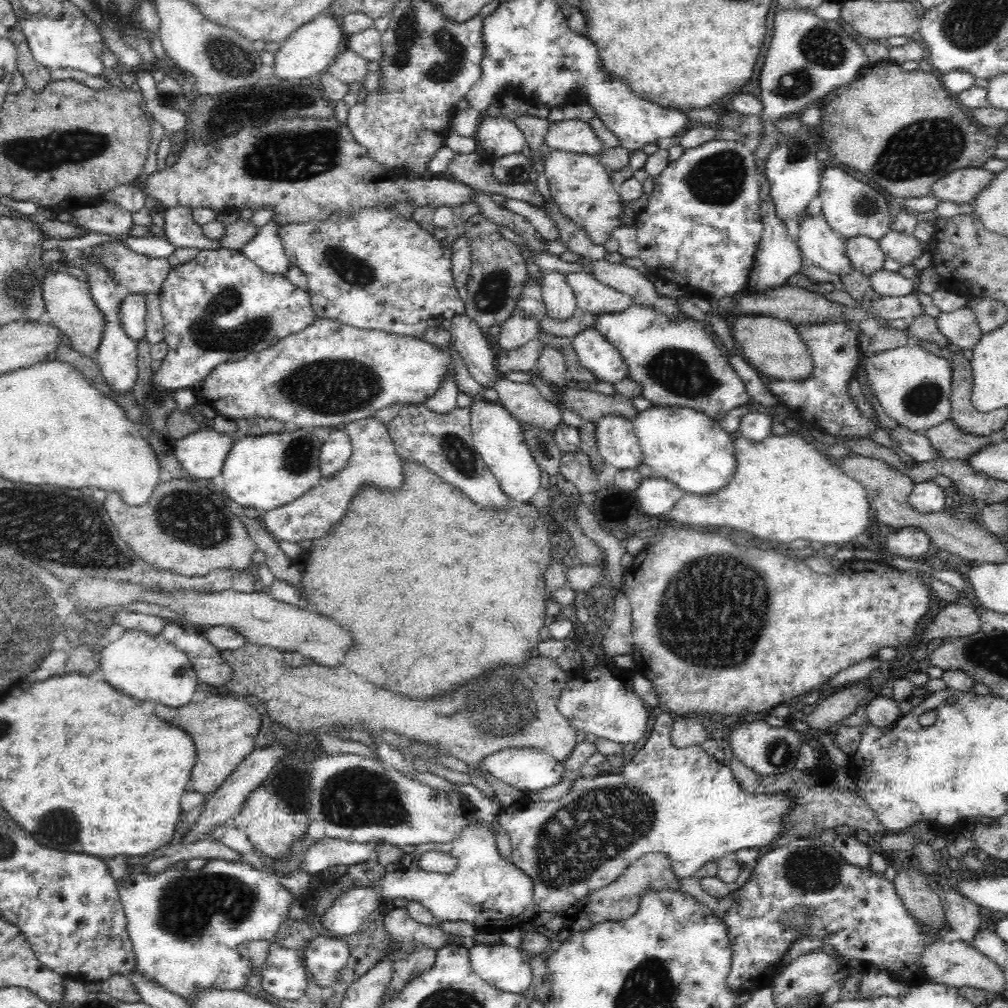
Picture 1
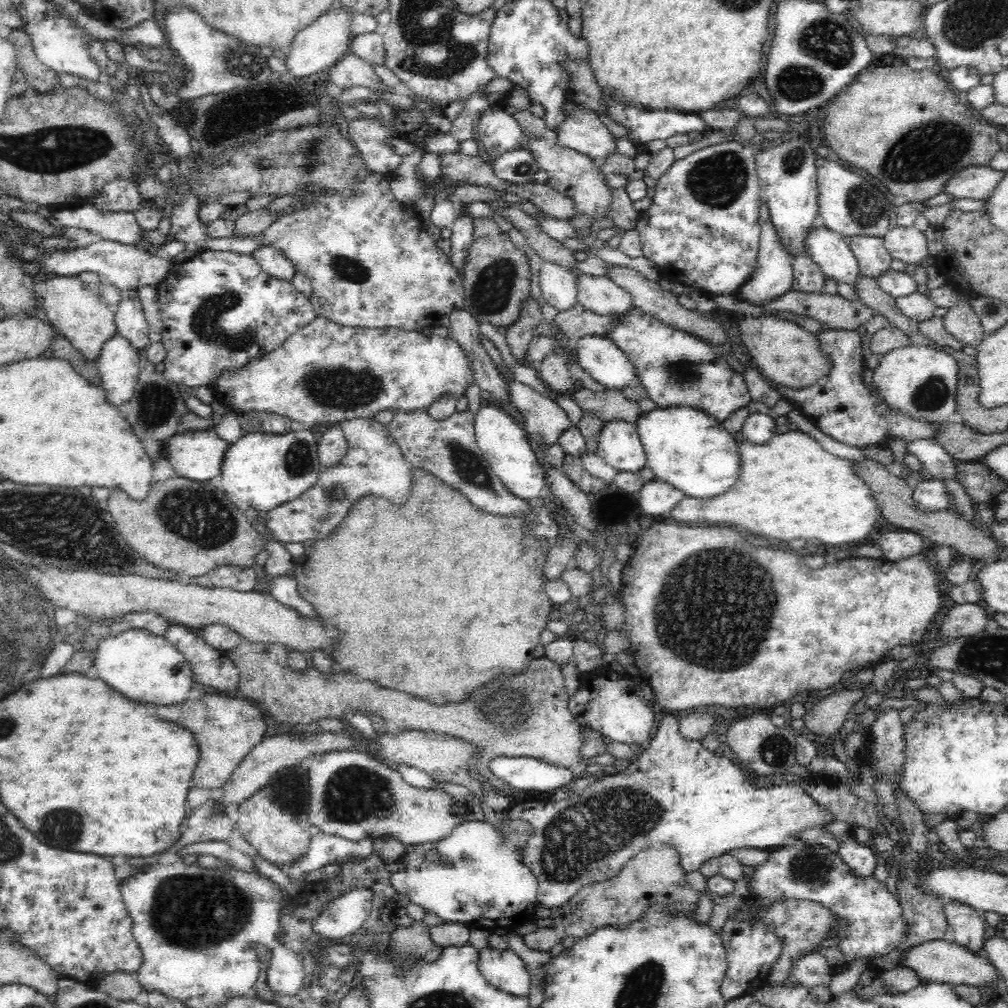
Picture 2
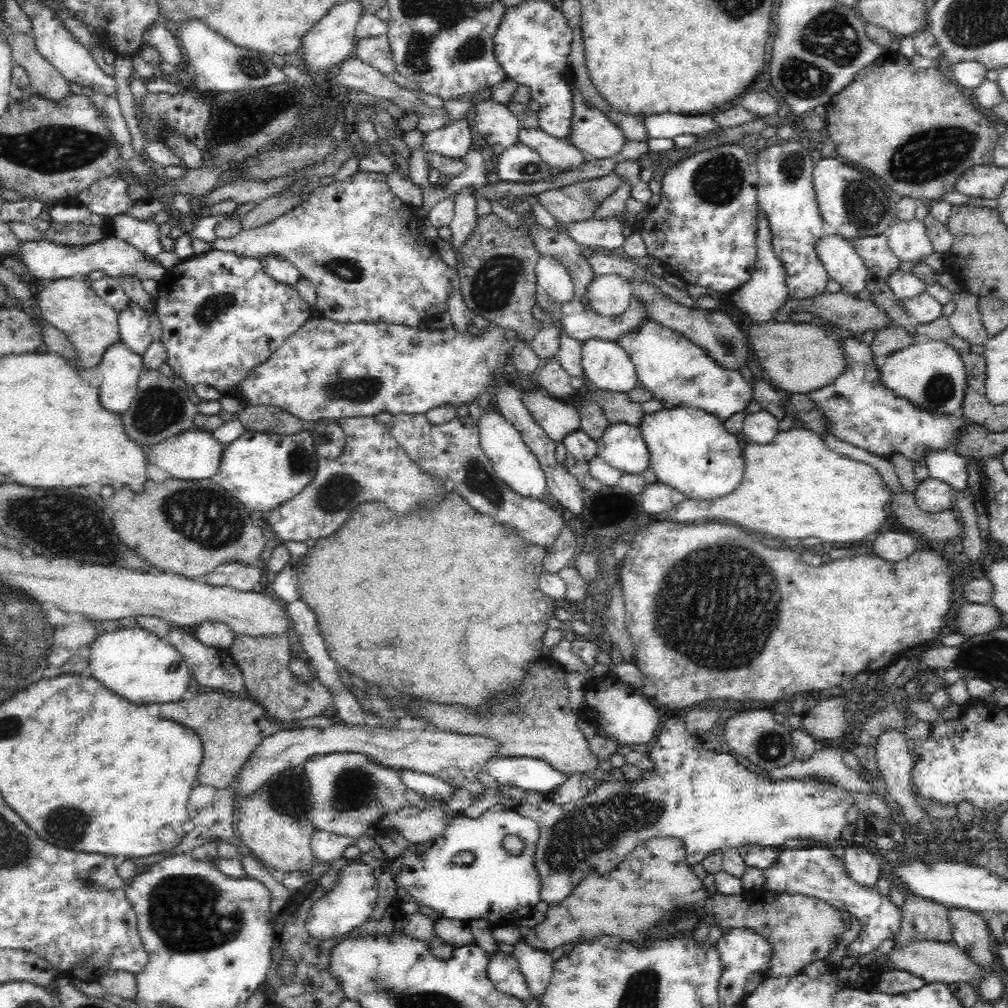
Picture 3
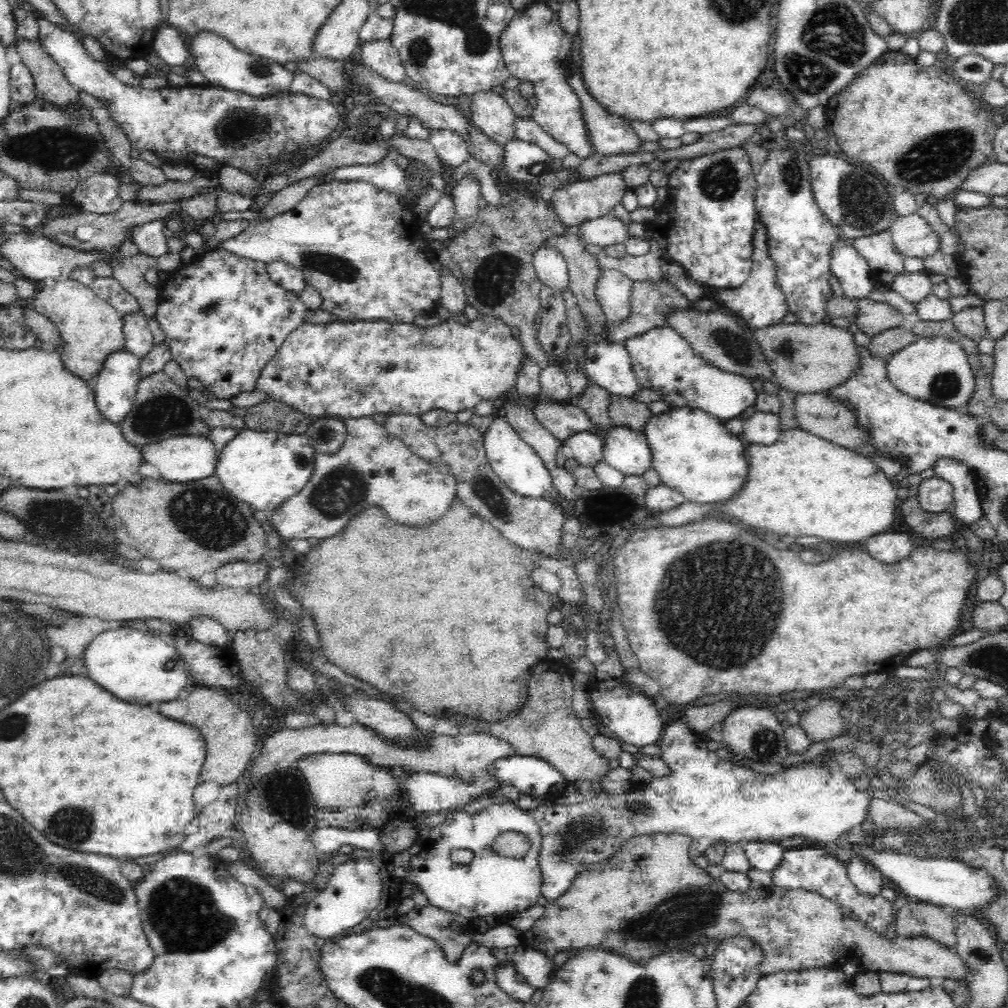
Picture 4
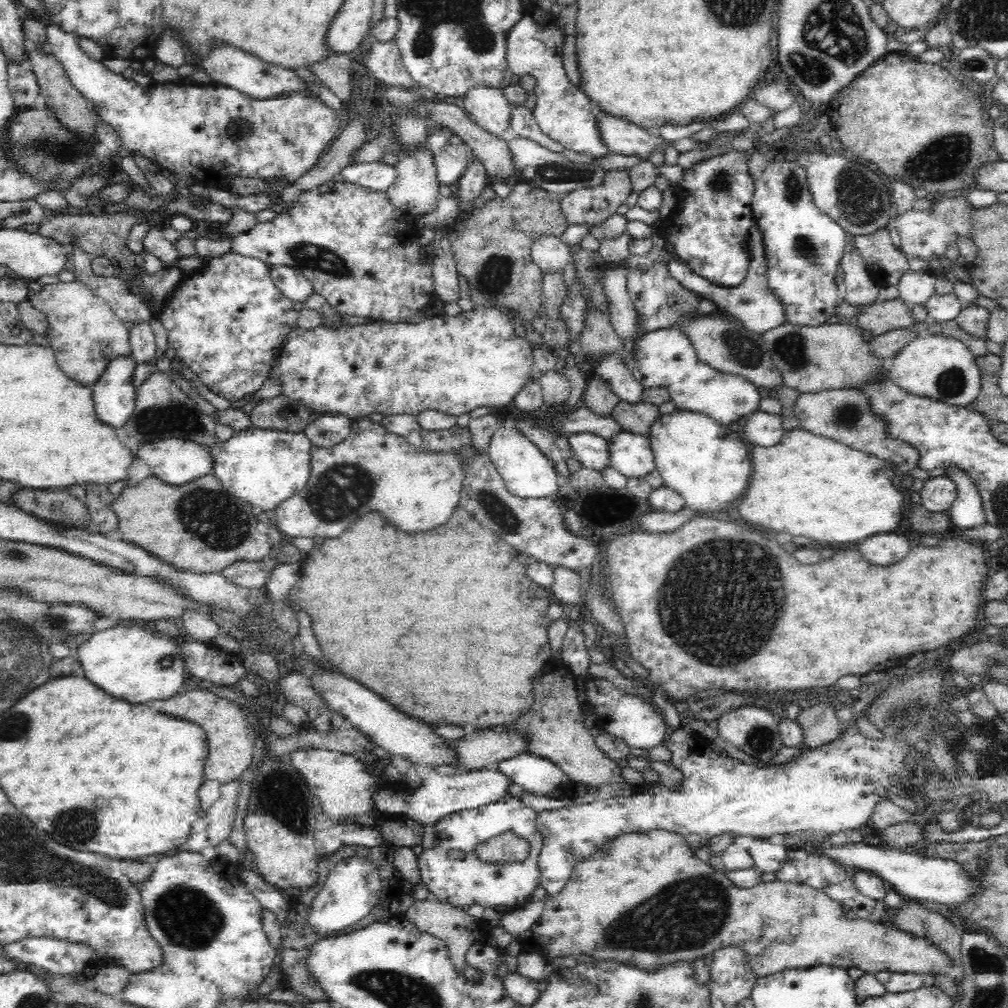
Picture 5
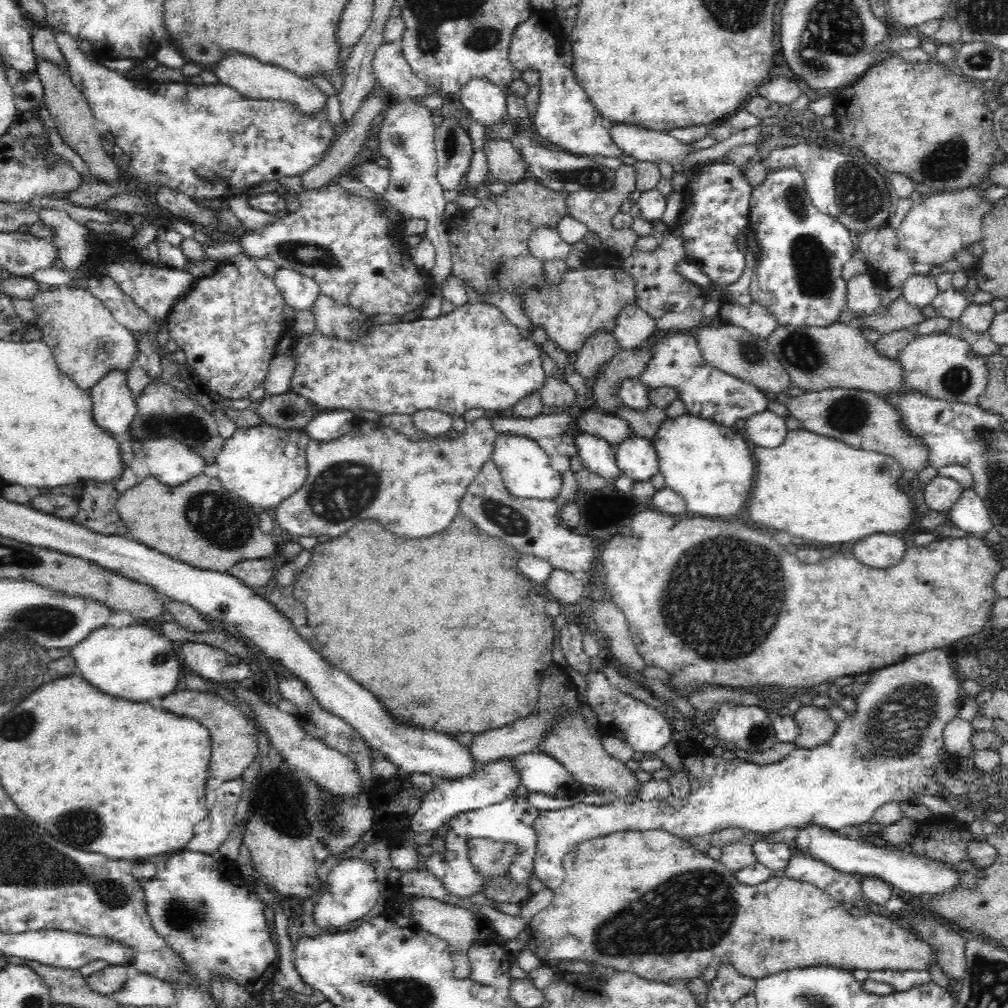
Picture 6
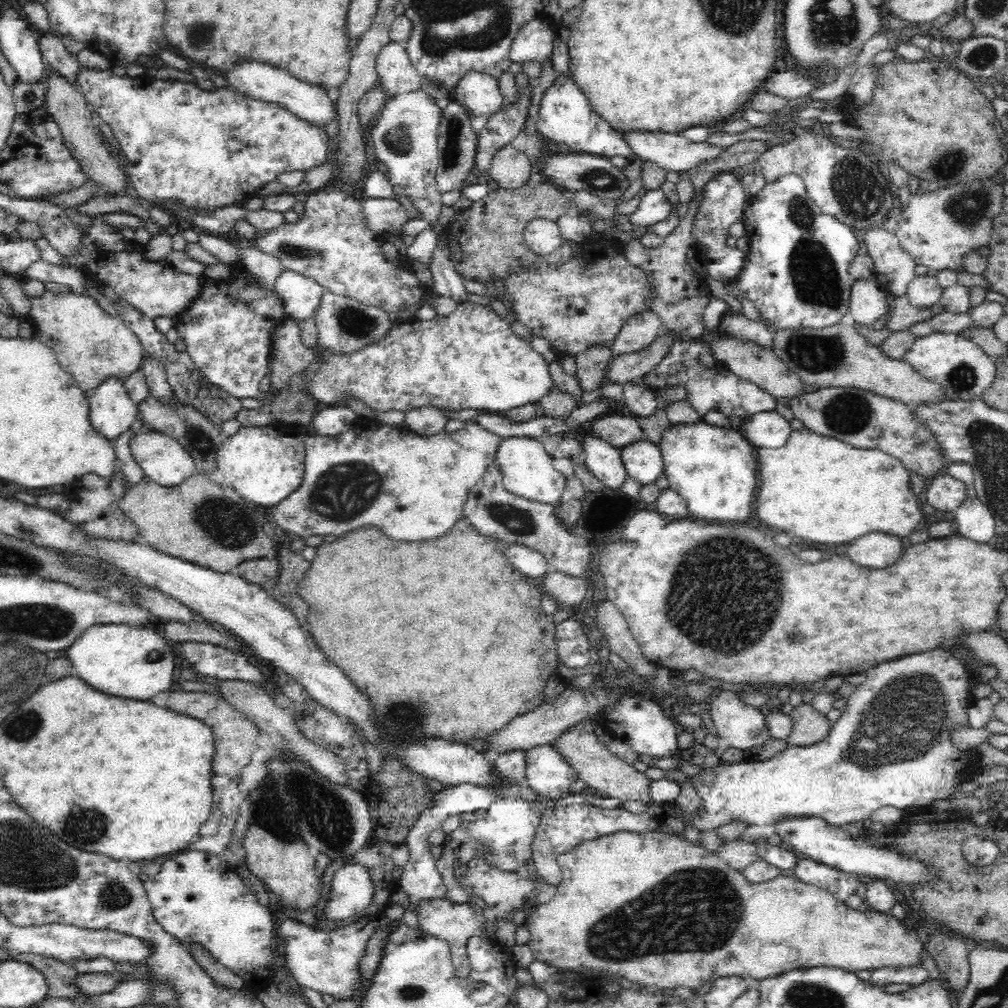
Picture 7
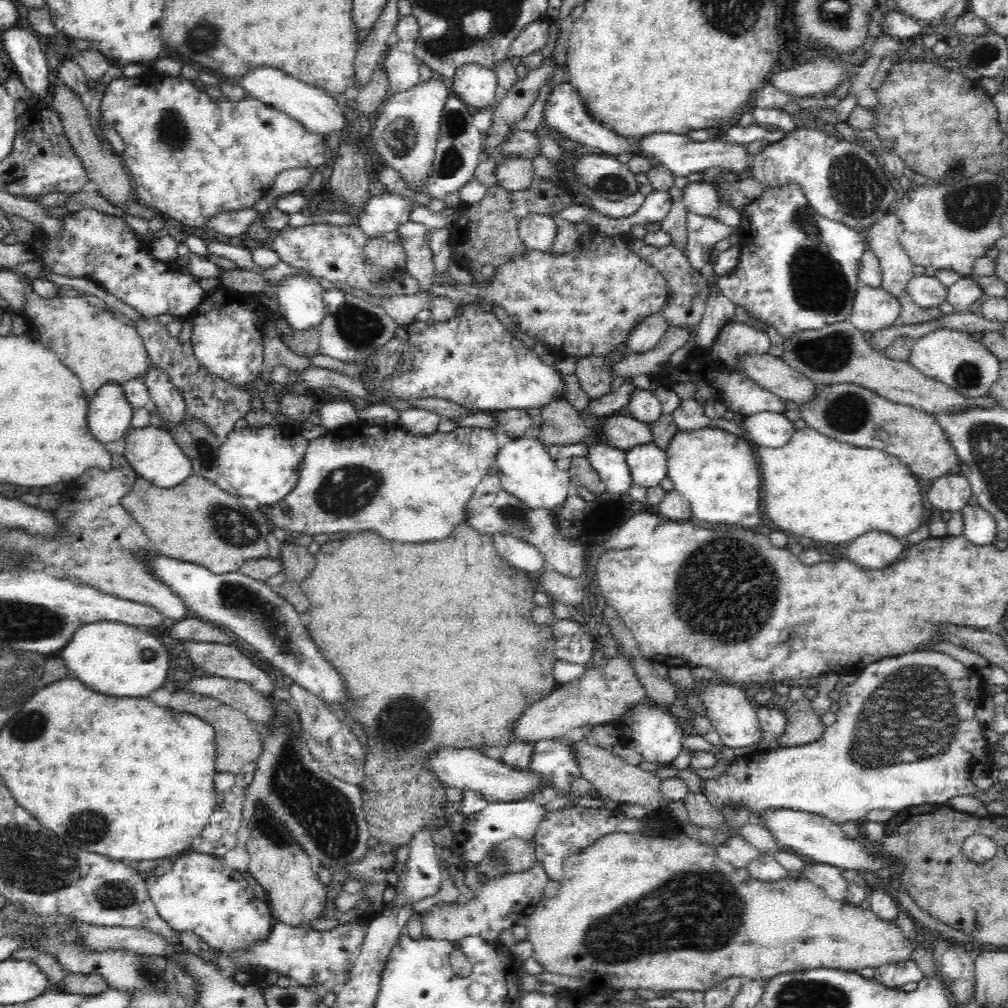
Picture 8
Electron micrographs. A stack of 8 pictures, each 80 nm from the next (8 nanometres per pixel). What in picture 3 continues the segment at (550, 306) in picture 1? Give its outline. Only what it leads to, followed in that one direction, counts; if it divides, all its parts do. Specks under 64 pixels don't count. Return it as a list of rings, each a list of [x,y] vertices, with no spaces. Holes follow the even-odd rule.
[[[539,257],[535,276],[538,287],[558,304],[566,304],[574,297],[574,282],[569,272],[554,257]]]

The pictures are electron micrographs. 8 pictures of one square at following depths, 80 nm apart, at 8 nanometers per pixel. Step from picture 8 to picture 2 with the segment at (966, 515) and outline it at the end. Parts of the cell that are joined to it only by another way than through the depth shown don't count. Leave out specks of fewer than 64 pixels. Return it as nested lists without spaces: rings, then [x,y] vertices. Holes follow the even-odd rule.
[[[916,438],[908,442],[908,452],[917,456],[924,471],[938,480],[955,480],[954,459],[932,438]]]

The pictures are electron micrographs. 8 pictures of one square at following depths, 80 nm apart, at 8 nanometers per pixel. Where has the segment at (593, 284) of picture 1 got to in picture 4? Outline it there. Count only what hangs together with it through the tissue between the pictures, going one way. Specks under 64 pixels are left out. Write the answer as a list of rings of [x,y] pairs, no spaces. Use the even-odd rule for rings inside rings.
[[[618,270],[600,273],[594,295],[602,307],[602,313],[613,324],[620,324],[630,312],[632,278]]]

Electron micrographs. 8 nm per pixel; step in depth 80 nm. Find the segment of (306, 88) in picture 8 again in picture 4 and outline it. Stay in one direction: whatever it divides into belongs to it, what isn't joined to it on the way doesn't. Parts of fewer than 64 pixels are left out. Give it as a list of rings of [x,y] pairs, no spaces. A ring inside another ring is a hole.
[[[202,36],[200,40],[193,37],[188,50],[190,57],[195,61],[198,73],[203,78],[202,86],[228,89],[237,93],[246,92],[252,96],[268,96],[276,90],[288,91],[292,85],[292,73],[284,70],[279,63],[236,50],[220,36]]]

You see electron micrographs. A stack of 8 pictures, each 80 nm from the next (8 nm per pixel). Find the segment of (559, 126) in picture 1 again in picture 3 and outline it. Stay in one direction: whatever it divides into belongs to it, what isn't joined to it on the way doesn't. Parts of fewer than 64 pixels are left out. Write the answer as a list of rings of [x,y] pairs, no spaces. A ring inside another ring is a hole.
[[[572,88],[572,91],[572,131],[566,142],[588,158],[618,156],[627,142],[618,125],[614,125],[600,110],[588,107],[578,88]]]

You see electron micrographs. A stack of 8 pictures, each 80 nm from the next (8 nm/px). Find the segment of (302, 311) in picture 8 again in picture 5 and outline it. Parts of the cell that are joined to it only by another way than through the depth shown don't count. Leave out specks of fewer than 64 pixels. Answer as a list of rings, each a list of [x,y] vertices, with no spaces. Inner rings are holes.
[[[270,265],[269,273],[274,285],[283,292],[287,299],[303,303],[313,294],[313,285],[298,269],[284,265]]]

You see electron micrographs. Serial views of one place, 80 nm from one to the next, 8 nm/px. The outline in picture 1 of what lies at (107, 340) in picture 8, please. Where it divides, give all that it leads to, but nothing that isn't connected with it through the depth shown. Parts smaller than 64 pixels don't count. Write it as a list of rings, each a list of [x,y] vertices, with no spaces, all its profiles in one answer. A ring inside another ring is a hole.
[[[51,270],[43,284],[45,310],[52,319],[50,324],[68,336],[74,350],[84,356],[93,357],[104,334],[105,317],[102,316],[101,309],[97,307],[97,303],[90,296],[87,282],[81,282],[63,270]]]

